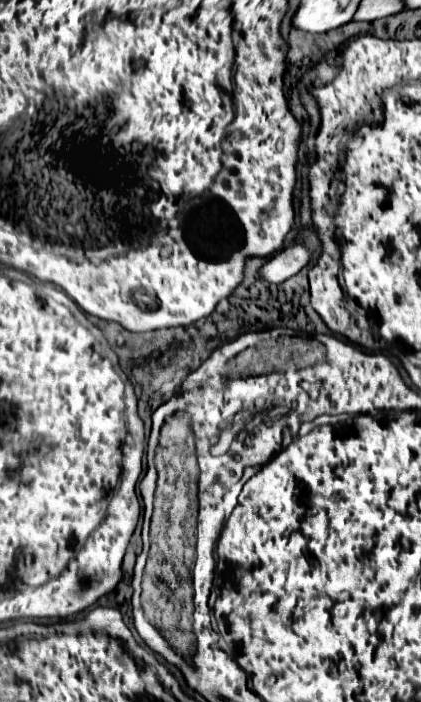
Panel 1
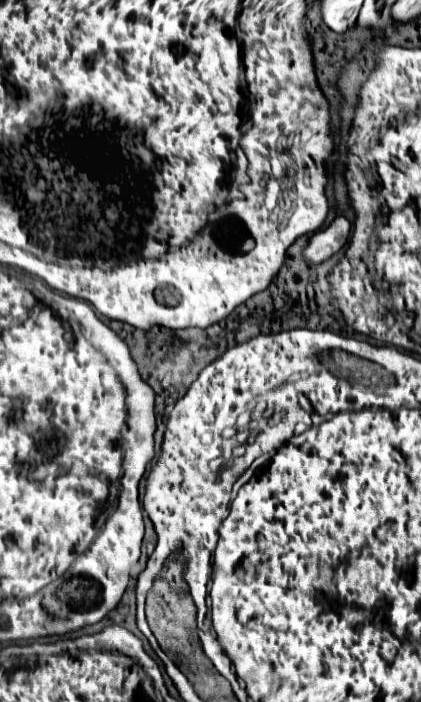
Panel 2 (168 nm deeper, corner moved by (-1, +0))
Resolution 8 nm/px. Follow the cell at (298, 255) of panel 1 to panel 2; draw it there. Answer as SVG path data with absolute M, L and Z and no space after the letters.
M336 218L328 228L318 230L310 236L308 244L302 250L302 258L308 264L320 264L336 254L350 236L350 220Z

